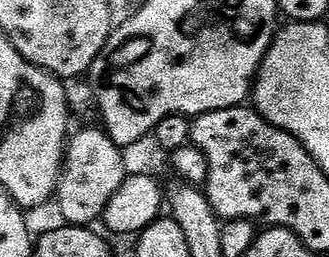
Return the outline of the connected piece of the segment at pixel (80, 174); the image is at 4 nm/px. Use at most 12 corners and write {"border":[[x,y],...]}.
{"border":[[103,128],[71,134],[54,194],[67,224],[103,218],[126,176]]}

